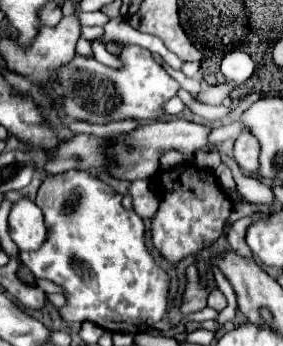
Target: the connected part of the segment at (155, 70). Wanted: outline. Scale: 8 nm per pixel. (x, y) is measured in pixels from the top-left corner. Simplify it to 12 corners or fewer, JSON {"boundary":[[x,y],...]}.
{"boundary":[[141,46],[75,56],[55,92],[91,124],[157,120],[179,84]]}

